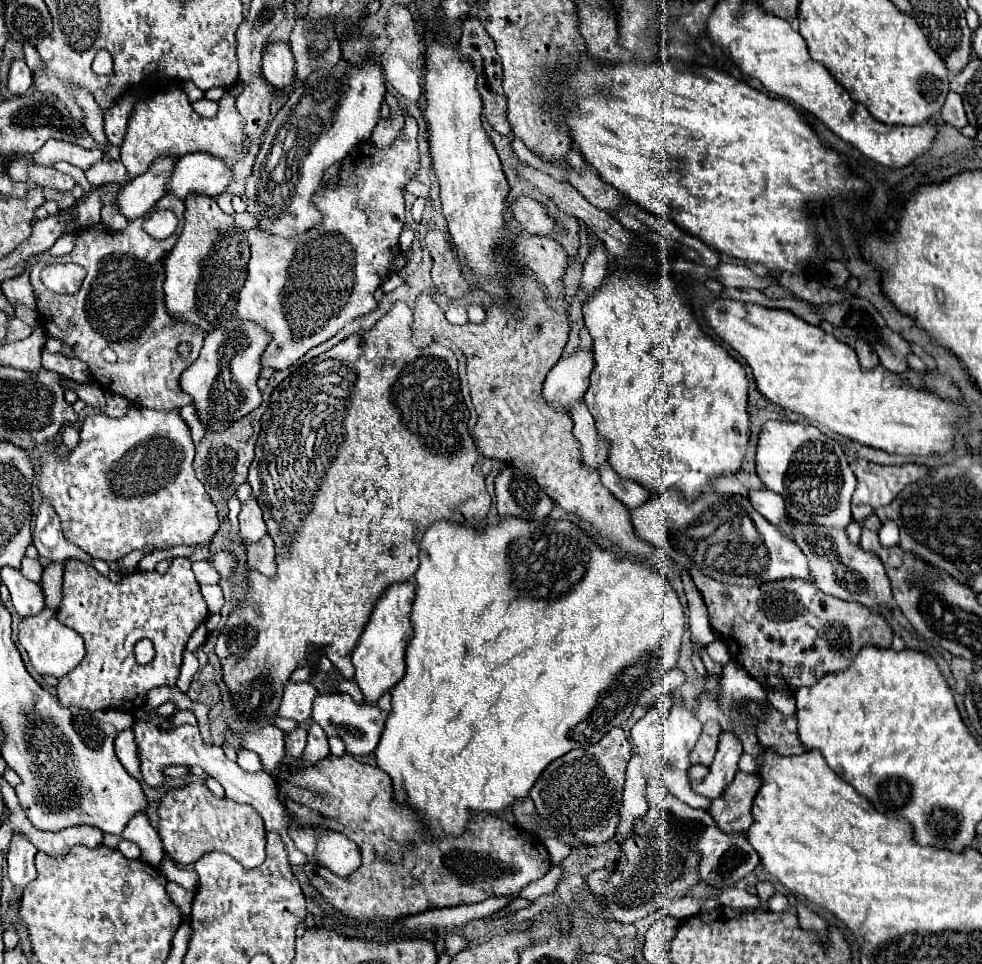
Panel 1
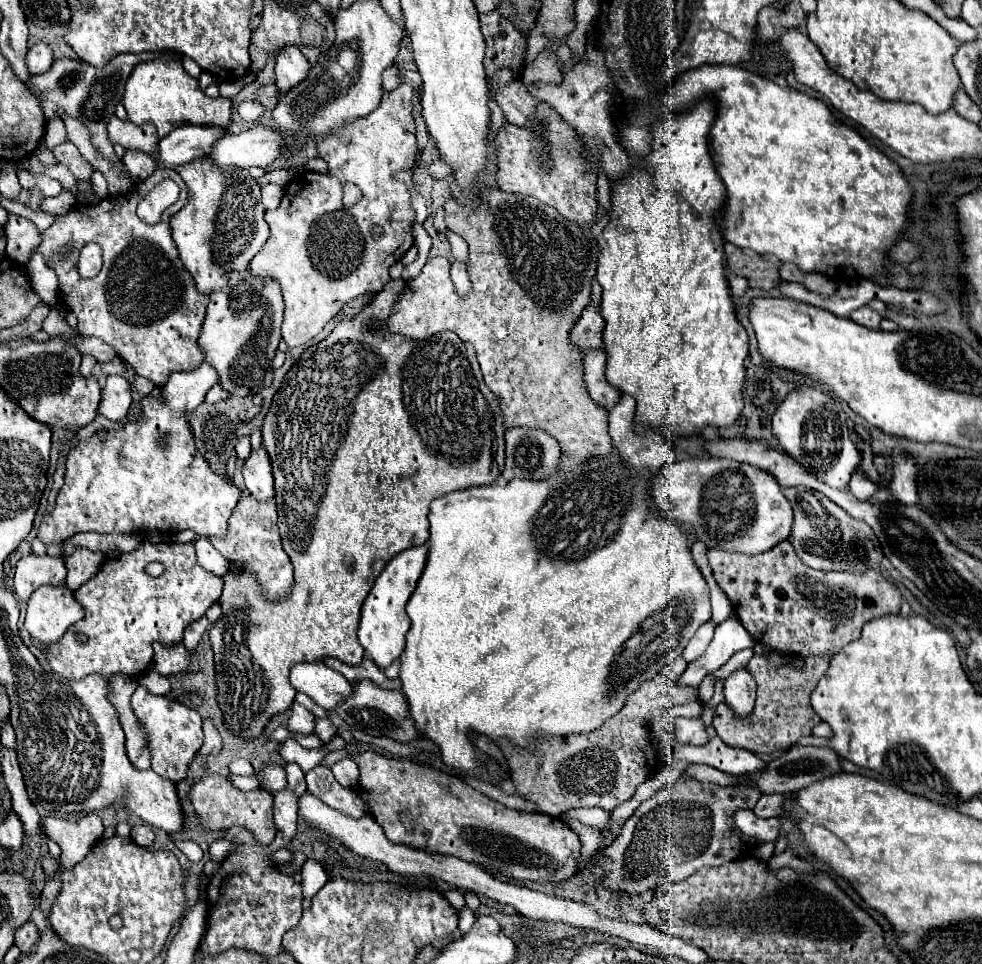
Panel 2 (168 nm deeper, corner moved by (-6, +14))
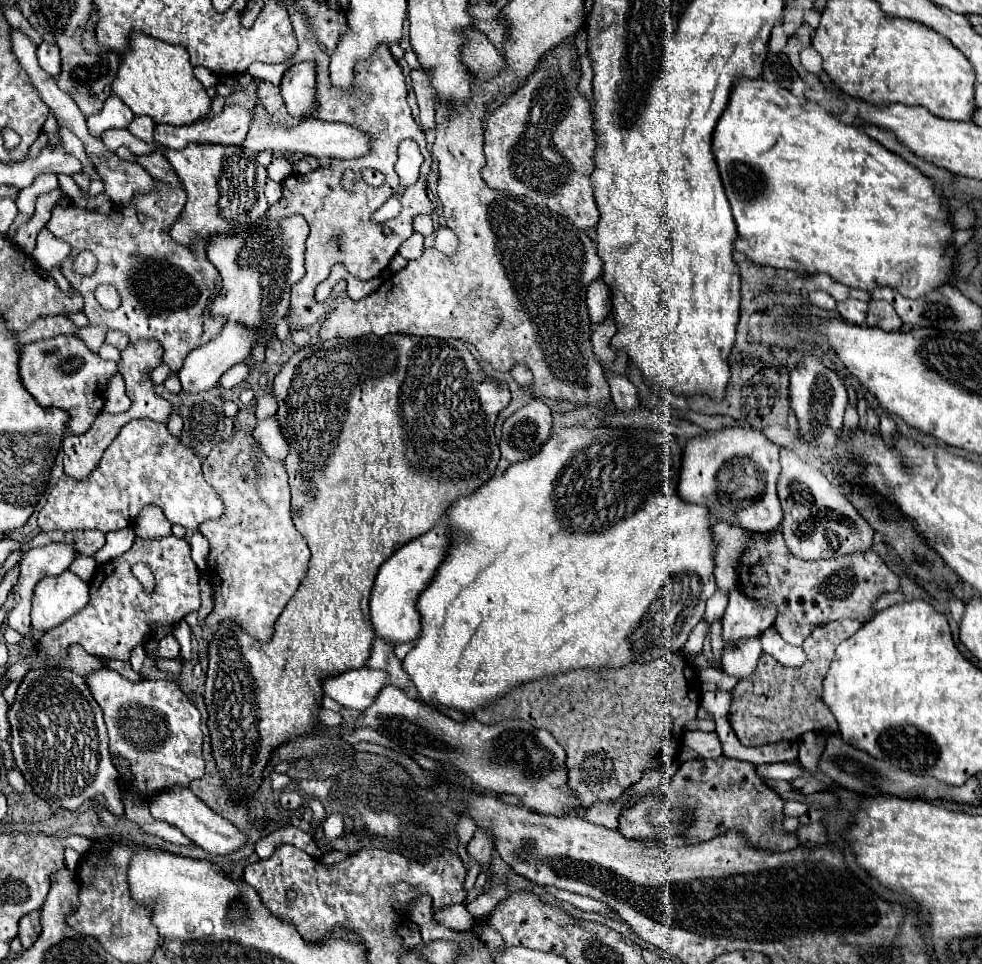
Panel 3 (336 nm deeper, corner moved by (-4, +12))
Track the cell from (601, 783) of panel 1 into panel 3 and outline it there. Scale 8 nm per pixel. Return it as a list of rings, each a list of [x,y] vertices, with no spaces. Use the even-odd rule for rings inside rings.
[[[659,658],[651,664],[627,666],[627,670],[617,670],[611,676],[613,678],[607,678],[607,682],[599,682],[595,674],[589,674],[587,670],[575,670],[559,678],[529,682],[527,686],[515,690],[515,694],[503,698],[499,706],[475,712],[475,718],[483,724],[497,724],[501,722],[501,718],[519,718],[529,722],[533,728],[543,728],[551,732],[567,754],[567,786],[575,792],[579,806],[591,808],[595,802],[617,800],[629,786],[633,786],[643,776],[643,772],[667,764],[667,758],[673,756],[675,748],[673,734],[683,734],[683,724],[697,716],[701,690],[697,690],[699,678],[693,666],[679,658]]]

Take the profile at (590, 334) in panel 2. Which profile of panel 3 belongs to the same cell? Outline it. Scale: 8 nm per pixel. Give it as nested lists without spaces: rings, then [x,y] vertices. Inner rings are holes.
[[[601,278],[595,280],[593,286],[587,290],[587,310],[591,326],[601,324],[603,320],[607,320],[607,316],[611,316],[611,294]]]

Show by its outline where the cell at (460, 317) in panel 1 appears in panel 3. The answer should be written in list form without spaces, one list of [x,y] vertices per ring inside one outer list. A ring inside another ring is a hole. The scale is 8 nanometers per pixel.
[[[443,226],[443,228],[439,228],[437,232],[435,232],[435,248],[437,250],[441,250],[443,254],[447,254],[447,256],[455,256],[455,252],[457,252],[457,246],[459,246],[459,242],[457,242],[459,238],[455,236],[455,232],[451,230],[451,228],[447,228],[447,226]]]

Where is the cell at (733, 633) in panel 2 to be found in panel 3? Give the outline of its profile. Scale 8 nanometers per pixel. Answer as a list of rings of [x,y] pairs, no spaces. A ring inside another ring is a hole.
[[[739,590],[729,594],[729,606],[721,620],[721,638],[725,644],[741,644],[745,640],[761,636],[775,618],[775,606],[761,610],[755,602],[747,602]]]

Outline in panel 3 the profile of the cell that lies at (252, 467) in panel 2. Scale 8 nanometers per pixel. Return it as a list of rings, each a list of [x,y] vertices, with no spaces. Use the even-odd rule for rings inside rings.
[[[275,416],[257,422],[257,428],[253,430],[253,440],[261,446],[263,454],[267,454],[267,458],[275,462],[287,456],[289,448],[287,448],[285,438],[279,436],[279,424],[275,422]]]

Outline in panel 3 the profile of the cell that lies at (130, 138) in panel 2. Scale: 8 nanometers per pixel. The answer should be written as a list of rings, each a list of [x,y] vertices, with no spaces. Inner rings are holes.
[[[137,116],[127,130],[139,140],[155,146],[155,150],[161,150],[183,182],[187,204],[179,220],[171,226],[171,238],[181,246],[195,246],[199,240],[207,244],[211,236],[235,236],[241,232],[251,232],[265,220],[269,208],[265,198],[267,172],[261,164],[257,164],[257,158],[243,154],[239,146],[187,146],[177,152],[155,142],[155,122],[147,116]]]

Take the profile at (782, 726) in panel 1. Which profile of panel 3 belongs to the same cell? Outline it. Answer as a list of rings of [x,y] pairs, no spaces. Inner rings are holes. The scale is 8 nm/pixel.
[[[855,620],[829,622],[815,628],[803,642],[803,650],[809,652],[807,662],[801,668],[785,668],[769,654],[759,658],[755,678],[751,682],[739,682],[731,692],[729,722],[743,746],[763,746],[781,740],[799,740],[805,732],[837,732],[833,714],[823,708],[821,682],[829,670],[837,644],[853,636],[861,628]]]

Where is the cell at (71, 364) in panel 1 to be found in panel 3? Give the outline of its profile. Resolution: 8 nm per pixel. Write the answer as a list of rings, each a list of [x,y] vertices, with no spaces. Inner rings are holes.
[[[109,330],[107,336],[105,336],[105,344],[111,344],[111,346],[115,346],[119,352],[123,352],[129,342],[127,342],[127,336],[125,336],[125,334],[119,334],[119,332],[115,332],[115,330]]]

